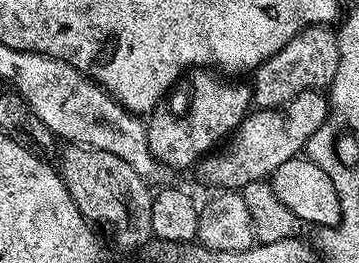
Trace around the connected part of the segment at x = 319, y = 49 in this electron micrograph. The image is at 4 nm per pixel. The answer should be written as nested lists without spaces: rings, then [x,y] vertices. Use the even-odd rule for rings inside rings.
[[[329,25],[306,27],[295,38],[288,40],[280,52],[273,54],[258,67],[252,76],[252,102],[255,107],[277,110],[296,100],[300,92],[329,87],[340,64],[339,35],[330,29]]]

